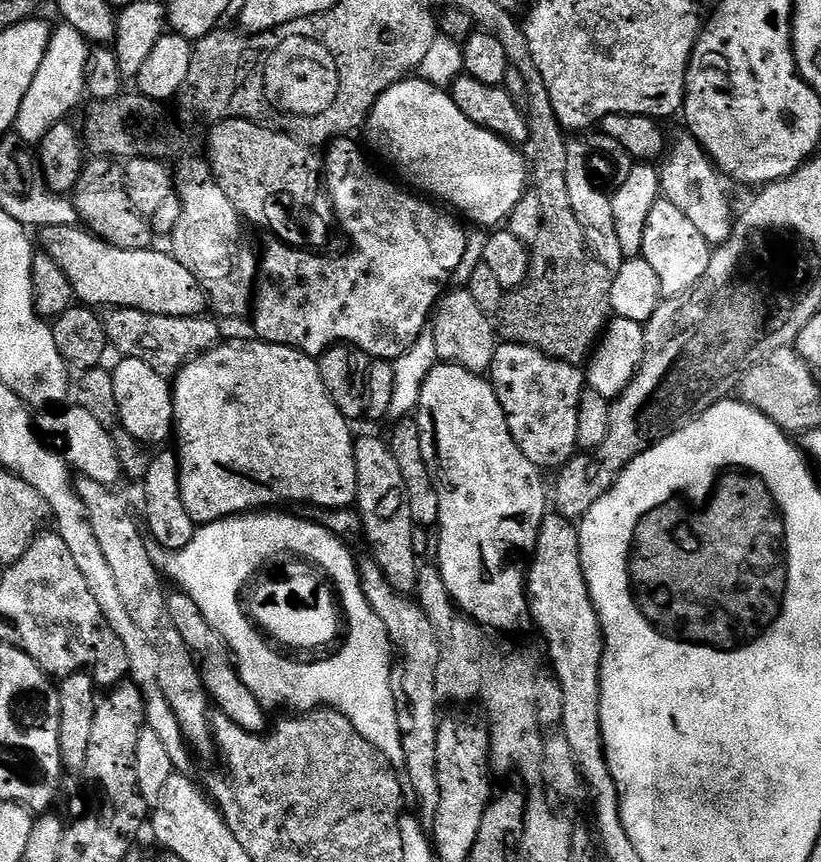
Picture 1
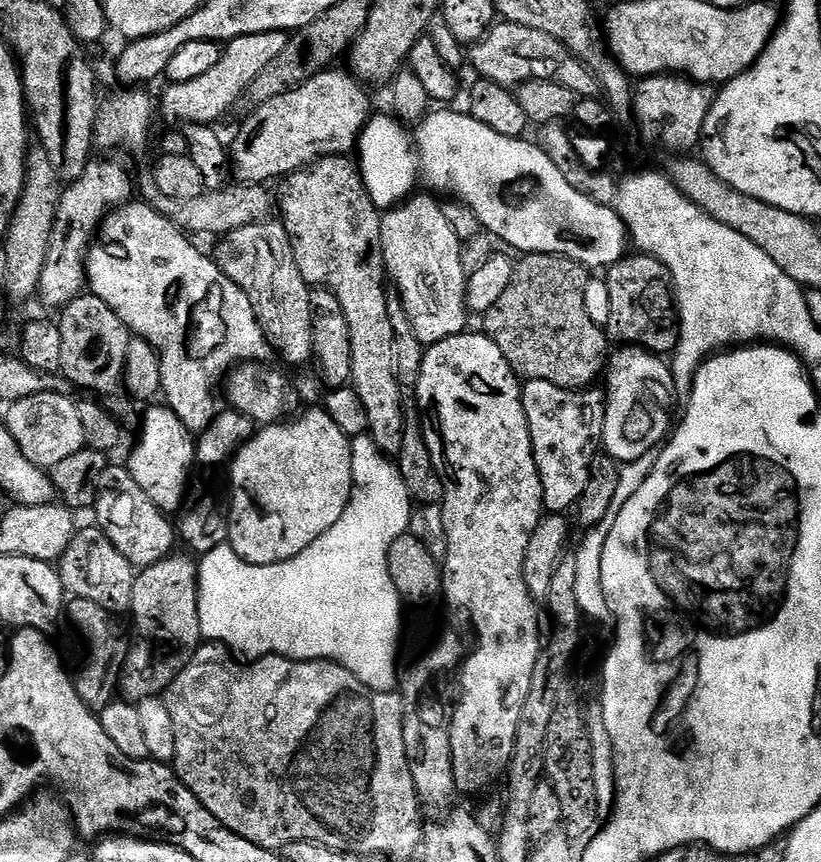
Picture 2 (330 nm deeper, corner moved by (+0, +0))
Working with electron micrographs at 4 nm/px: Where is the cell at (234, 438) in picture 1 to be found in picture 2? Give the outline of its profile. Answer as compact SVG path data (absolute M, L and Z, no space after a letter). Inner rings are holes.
M320 406L310 409L309 412L307 410L301 411L291 422L281 422L261 427L253 435L252 439L247 440L240 448L240 451L232 457L230 461L231 468L232 512L230 508L227 513L228 544L247 564L270 566L278 562L286 562L290 558L302 554L302 550L306 550L306 546L310 546L310 542L322 538L322 534L326 534L326 530L330 530L330 526L334 526L334 522L338 522L338 518L342 518L348 500L352 497L352 441L346 434L342 434L342 430L338 430L338 426L332 421L330 414L326 414L323 407Z

